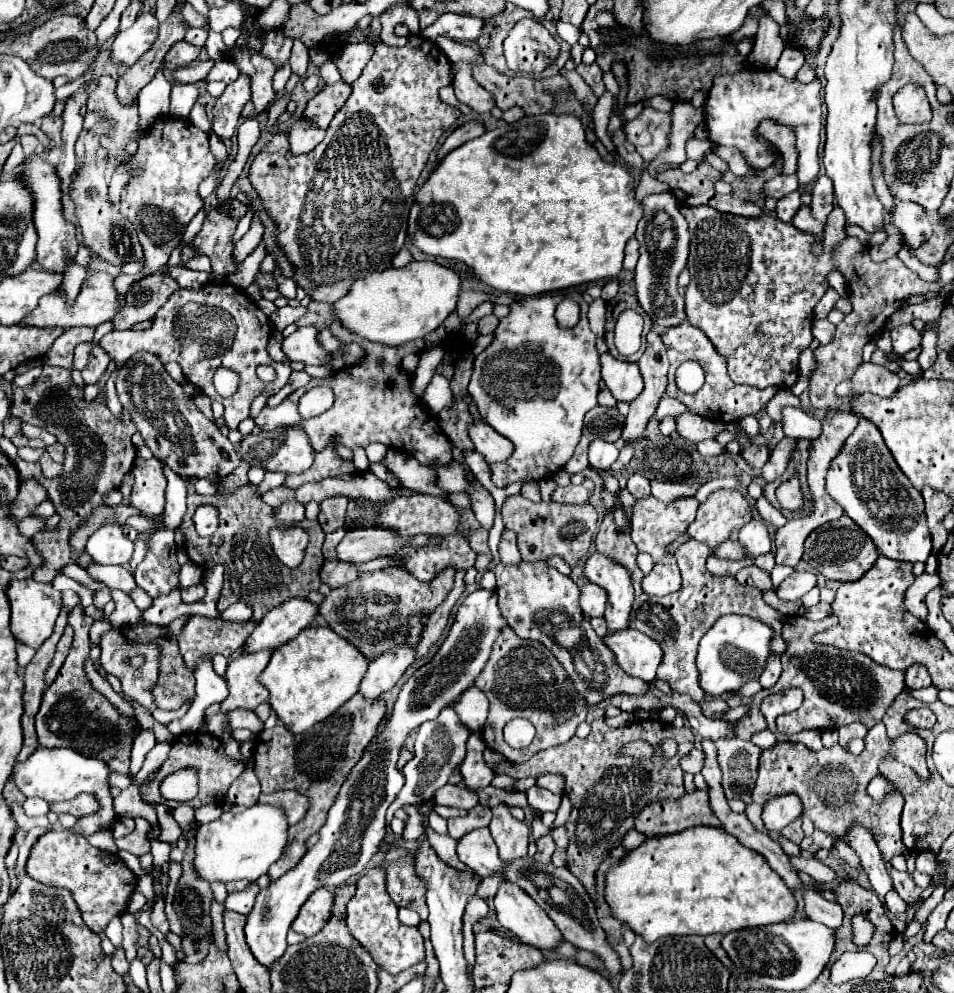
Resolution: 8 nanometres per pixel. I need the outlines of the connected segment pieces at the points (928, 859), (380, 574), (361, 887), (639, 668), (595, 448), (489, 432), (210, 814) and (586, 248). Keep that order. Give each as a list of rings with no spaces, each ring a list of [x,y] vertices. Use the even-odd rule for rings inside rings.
[[[918,853],[918,857],[916,857],[916,869],[918,869],[920,873],[934,875],[934,869],[936,869],[936,859],[934,859],[934,855],[930,855],[930,853]]]
[[[400,567],[360,573],[354,583],[332,589],[330,595],[324,597],[320,603],[320,615],[326,619],[330,629],[348,639],[368,661],[372,661],[382,653],[406,643],[410,617],[418,615],[422,617],[422,623],[426,623],[430,613],[446,599],[452,585],[454,571],[442,571],[434,583],[418,583],[418,579]]]
[[[380,867],[368,869],[358,881],[356,881],[356,895],[350,899],[348,909],[346,909],[346,925],[350,933],[362,943],[362,947],[374,957],[376,965],[386,969],[388,973],[396,975],[426,957],[424,949],[424,939],[418,931],[418,927],[408,927],[400,923],[398,919],[398,907],[390,899],[384,883],[384,875]]]
[[[622,629],[608,633],[604,643],[614,653],[614,661],[624,673],[630,673],[642,681],[652,681],[656,677],[662,649],[648,635],[634,629]]]
[[[594,439],[588,449],[588,461],[594,469],[608,471],[610,465],[618,459],[618,447],[614,443],[606,443],[602,439]]]
[[[474,423],[470,427],[470,439],[476,445],[476,451],[480,455],[484,455],[488,463],[506,461],[514,453],[514,445],[506,437],[502,437],[500,433],[496,433],[490,425]]]
[[[214,803],[202,805],[202,807],[194,809],[194,817],[196,817],[198,823],[210,823],[210,821],[218,819],[220,813],[222,813],[222,807],[220,805],[214,805]]]
[[[532,115],[524,117],[518,123],[508,125],[506,121],[498,121],[496,129],[486,131],[482,137],[476,137],[458,149],[450,151],[446,157],[438,161],[434,171],[428,175],[428,179],[418,187],[414,205],[408,215],[408,239],[418,247],[422,253],[432,255],[432,257],[444,257],[444,259],[454,259],[466,263],[474,277],[504,293],[514,293],[522,297],[532,297],[532,295],[542,295],[548,291],[560,291],[568,289],[574,285],[598,281],[598,279],[612,279],[620,273],[622,261],[624,261],[624,247],[626,241],[634,237],[636,233],[636,223],[642,217],[640,203],[634,199],[634,183],[632,183],[630,171],[622,163],[606,163],[600,153],[586,141],[584,125],[580,119],[572,115]]]

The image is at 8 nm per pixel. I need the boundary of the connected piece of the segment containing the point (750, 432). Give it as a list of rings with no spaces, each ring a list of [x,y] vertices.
[[[747,415],[739,421],[743,431],[748,436],[757,436],[760,434],[760,427],[757,419],[752,415]]]

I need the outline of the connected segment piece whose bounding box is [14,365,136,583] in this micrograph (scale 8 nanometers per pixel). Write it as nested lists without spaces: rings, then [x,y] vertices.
[[[44,365],[42,367],[42,373],[38,377],[38,381],[30,387],[24,387],[20,391],[20,399],[22,399],[22,405],[20,405],[20,413],[22,413],[22,421],[30,423],[30,425],[38,425],[38,427],[44,427],[46,431],[54,433],[56,439],[64,445],[66,449],[66,457],[64,457],[64,471],[60,477],[56,479],[46,479],[42,475],[42,469],[40,465],[30,465],[30,463],[14,463],[20,479],[36,479],[48,493],[48,499],[54,503],[56,507],[56,513],[60,515],[60,523],[56,529],[52,531],[42,531],[42,533],[36,533],[32,537],[34,541],[34,547],[36,551],[42,555],[42,559],[46,559],[38,569],[34,569],[32,577],[40,583],[50,583],[56,575],[58,575],[58,567],[64,567],[68,563],[78,563],[80,567],[88,567],[90,563],[90,555],[76,555],[70,547],[68,547],[68,539],[72,535],[72,531],[80,525],[80,521],[88,519],[92,509],[96,509],[98,505],[102,505],[102,495],[120,487],[122,483],[122,477],[132,469],[134,465],[134,459],[136,459],[136,447],[132,445],[130,437],[136,433],[136,425],[132,421],[112,421],[110,417],[110,409],[104,405],[104,403],[98,403],[98,401],[92,401],[92,403],[86,403],[84,401],[84,391],[80,387],[74,385],[72,377],[70,377],[70,371],[62,369],[62,367],[52,367],[52,365]]]

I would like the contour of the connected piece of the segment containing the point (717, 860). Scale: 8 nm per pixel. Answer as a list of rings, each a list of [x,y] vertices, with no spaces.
[[[692,827],[672,835],[648,837],[636,849],[626,851],[620,863],[606,871],[604,899],[610,905],[612,917],[630,927],[636,935],[642,935],[646,943],[676,935],[724,935],[736,929],[780,923],[788,921],[796,909],[790,889],[766,859],[716,827]]]

